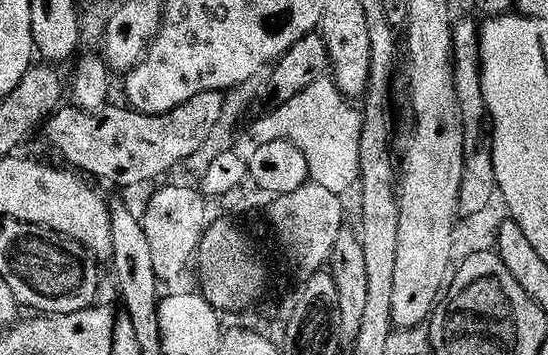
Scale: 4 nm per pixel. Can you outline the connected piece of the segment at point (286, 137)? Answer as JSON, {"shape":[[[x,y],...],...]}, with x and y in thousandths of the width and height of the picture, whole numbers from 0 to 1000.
{"shape":[[[608,220],[582,223],[562,251],[555,251],[533,285],[493,307],[464,346],[465,394],[471,403],[526,397],[555,431],[566,456],[566,504],[606,544],[630,552],[657,515],[657,386],[661,383],[662,315],[653,313],[617,254]]]}

